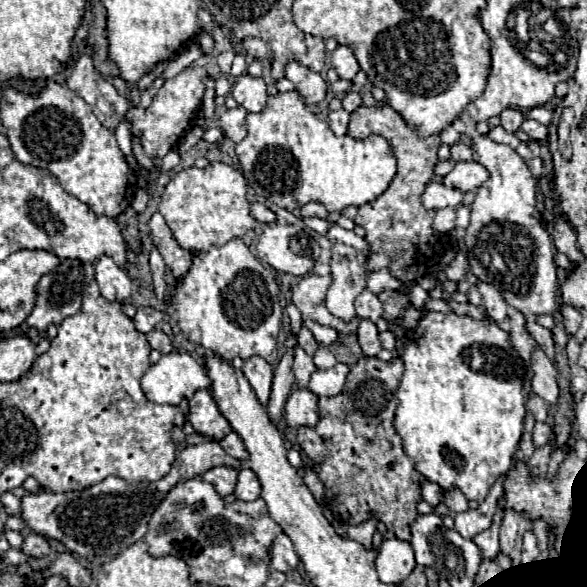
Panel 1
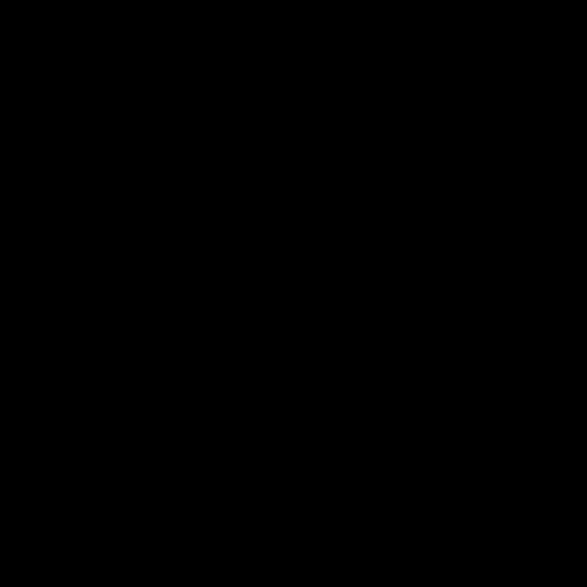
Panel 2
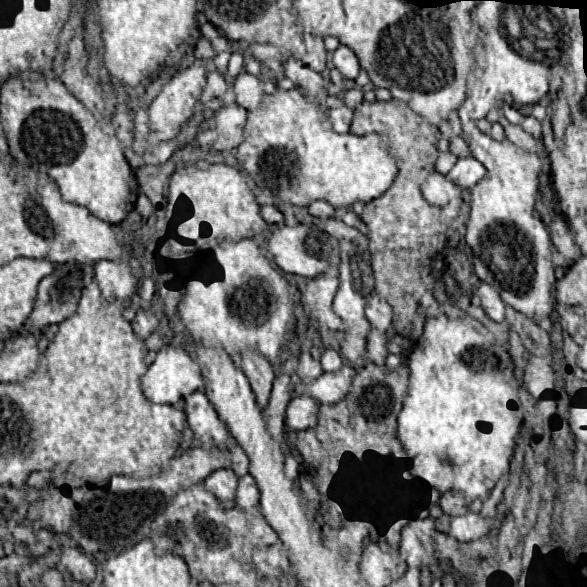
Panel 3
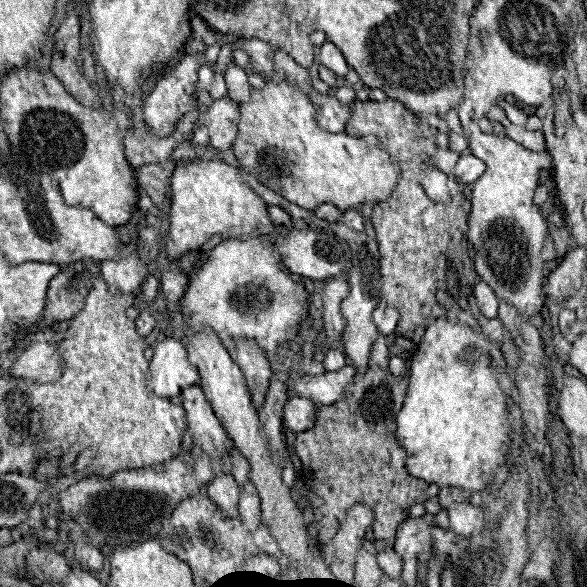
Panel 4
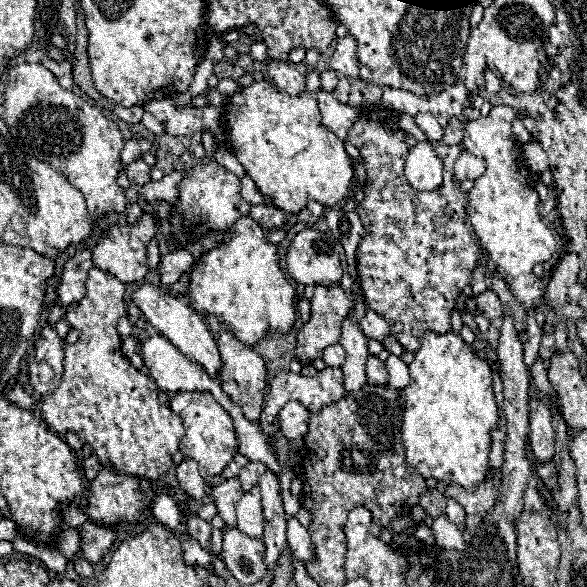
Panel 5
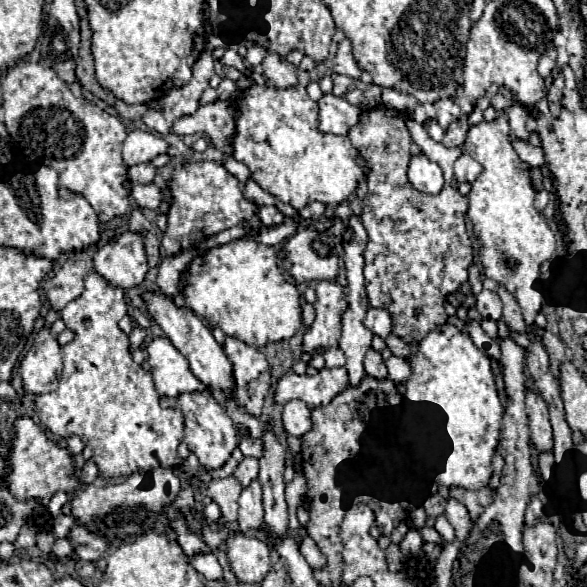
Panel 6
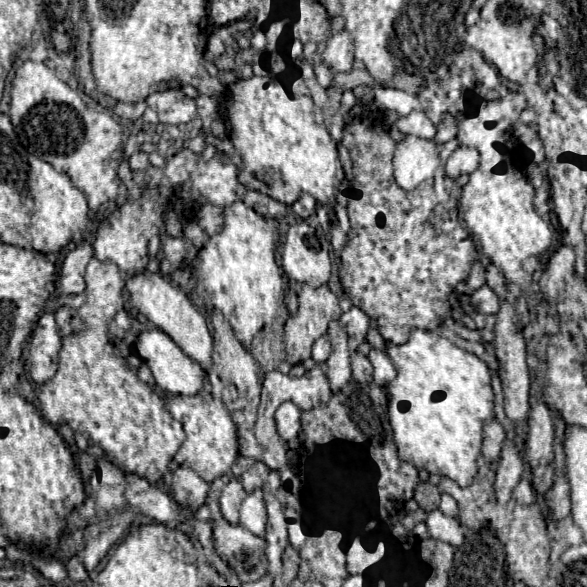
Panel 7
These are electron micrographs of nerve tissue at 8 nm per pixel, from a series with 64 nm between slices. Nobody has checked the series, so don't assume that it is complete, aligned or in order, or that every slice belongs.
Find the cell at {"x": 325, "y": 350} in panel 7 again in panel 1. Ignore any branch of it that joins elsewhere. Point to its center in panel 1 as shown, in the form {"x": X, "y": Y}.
{"x": 323, "y": 360}

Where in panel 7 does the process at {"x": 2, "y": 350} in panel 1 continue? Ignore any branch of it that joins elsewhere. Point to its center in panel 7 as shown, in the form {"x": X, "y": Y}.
{"x": 46, "y": 341}

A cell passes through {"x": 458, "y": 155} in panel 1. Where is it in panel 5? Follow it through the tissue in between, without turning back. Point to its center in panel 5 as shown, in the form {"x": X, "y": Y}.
{"x": 455, "y": 130}

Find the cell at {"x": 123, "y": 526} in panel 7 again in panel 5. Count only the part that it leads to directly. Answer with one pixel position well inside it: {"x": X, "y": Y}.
{"x": 96, "y": 542}

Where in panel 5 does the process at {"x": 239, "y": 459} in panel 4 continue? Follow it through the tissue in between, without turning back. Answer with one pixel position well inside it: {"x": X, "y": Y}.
{"x": 253, "y": 471}

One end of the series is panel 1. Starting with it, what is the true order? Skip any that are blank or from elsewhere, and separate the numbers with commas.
1, 3, 4, 6, 5, 7

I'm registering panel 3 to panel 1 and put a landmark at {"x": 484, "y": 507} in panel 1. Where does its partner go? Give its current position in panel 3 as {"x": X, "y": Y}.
{"x": 483, "y": 512}

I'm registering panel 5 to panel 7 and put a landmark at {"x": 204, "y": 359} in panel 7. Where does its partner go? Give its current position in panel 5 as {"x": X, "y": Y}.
{"x": 202, "y": 355}

